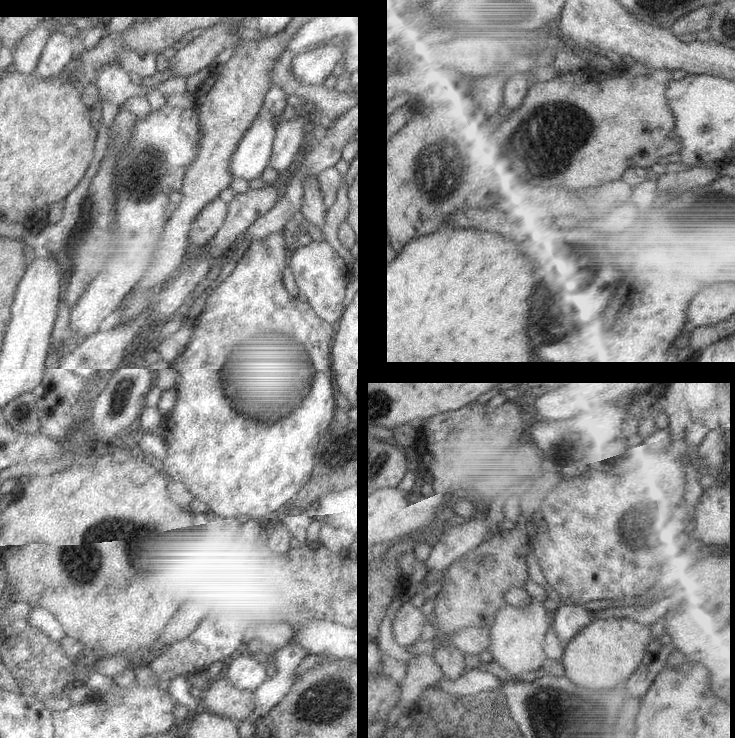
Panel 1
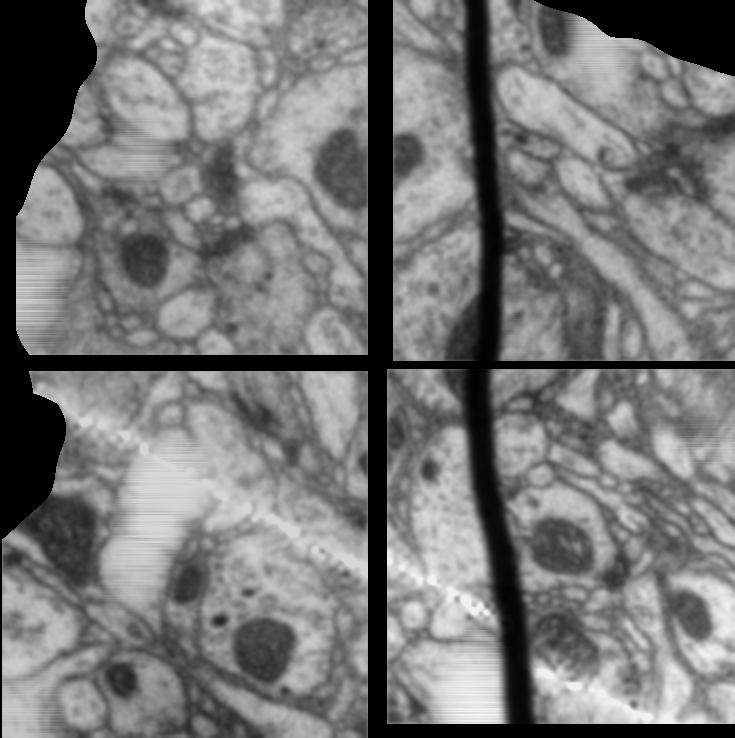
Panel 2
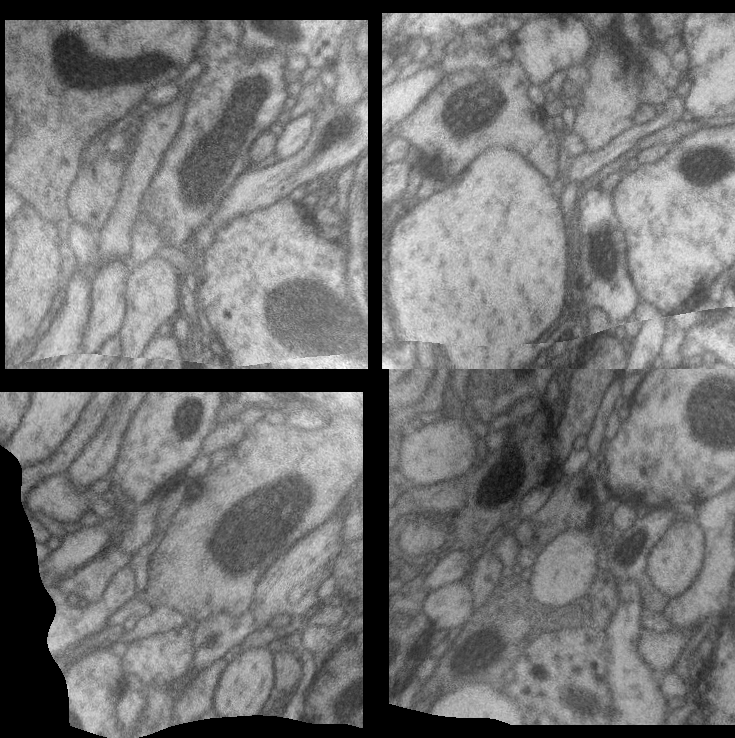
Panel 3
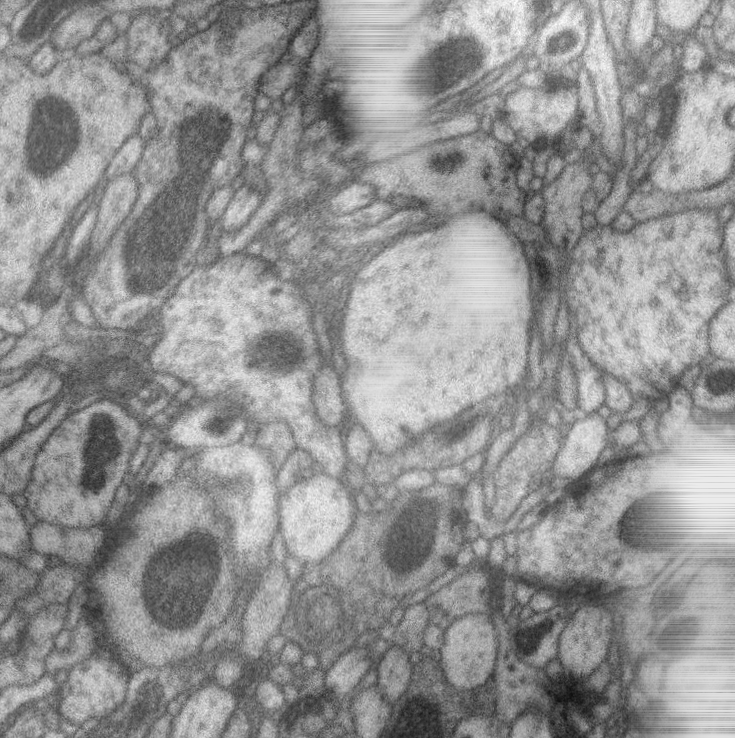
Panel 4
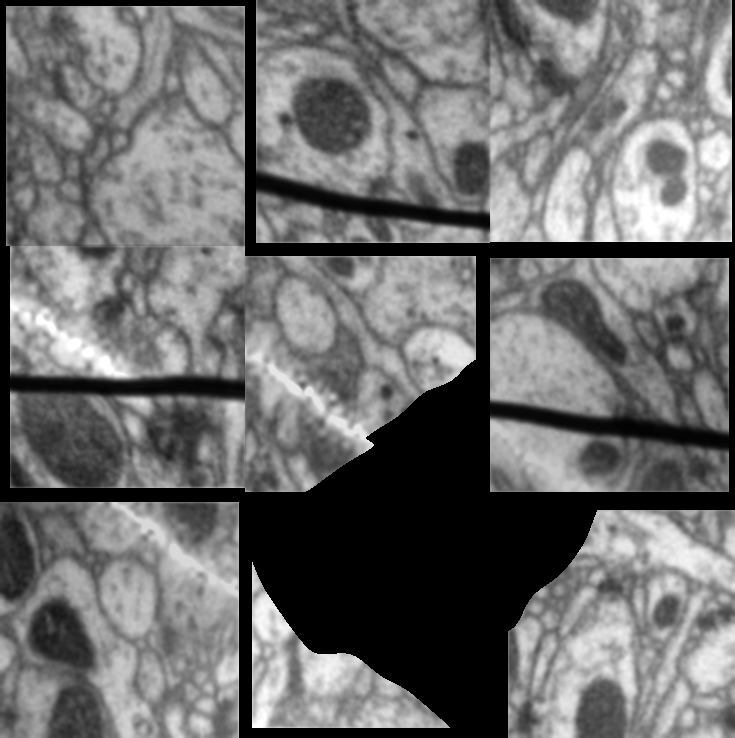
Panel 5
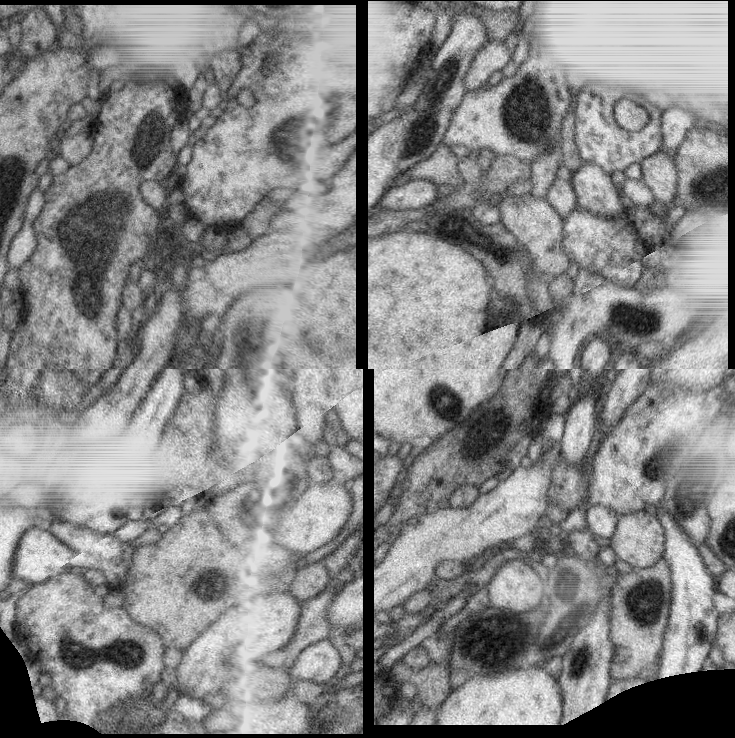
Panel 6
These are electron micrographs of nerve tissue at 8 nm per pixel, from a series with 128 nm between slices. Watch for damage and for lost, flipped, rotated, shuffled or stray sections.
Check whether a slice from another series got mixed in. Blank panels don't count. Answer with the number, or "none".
none

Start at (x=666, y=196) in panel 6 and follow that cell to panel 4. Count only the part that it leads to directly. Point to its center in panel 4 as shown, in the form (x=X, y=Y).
(x=697, y=153)

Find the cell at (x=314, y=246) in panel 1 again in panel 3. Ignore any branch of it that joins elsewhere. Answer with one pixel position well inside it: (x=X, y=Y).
(x=396, y=177)

